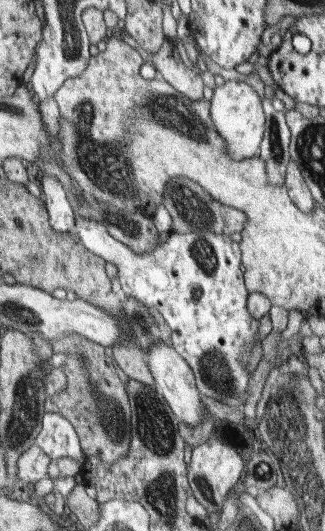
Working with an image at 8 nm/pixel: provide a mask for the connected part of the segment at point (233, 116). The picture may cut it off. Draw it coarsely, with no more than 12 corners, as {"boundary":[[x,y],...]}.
{"boundary":[[229,80],[209,114],[235,160],[260,155],[265,114],[259,94]]}

